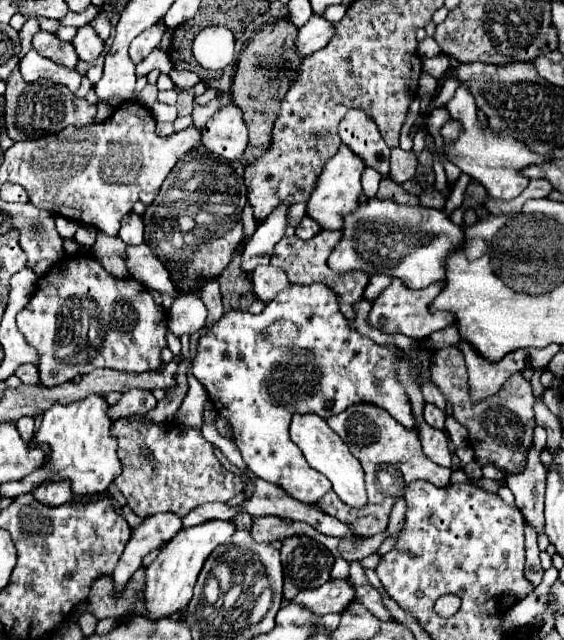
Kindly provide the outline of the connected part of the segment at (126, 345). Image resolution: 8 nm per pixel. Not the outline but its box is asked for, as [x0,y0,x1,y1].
[16,255,168,387]

